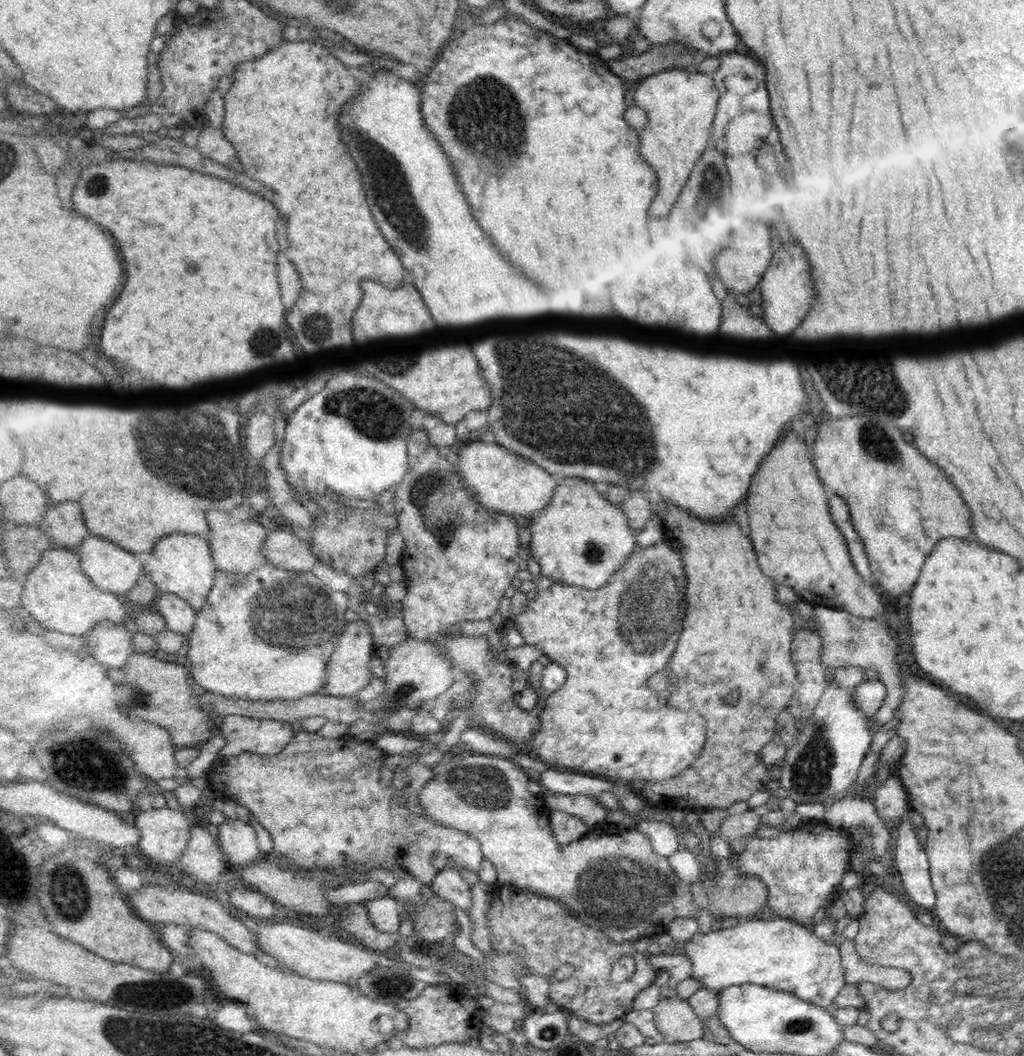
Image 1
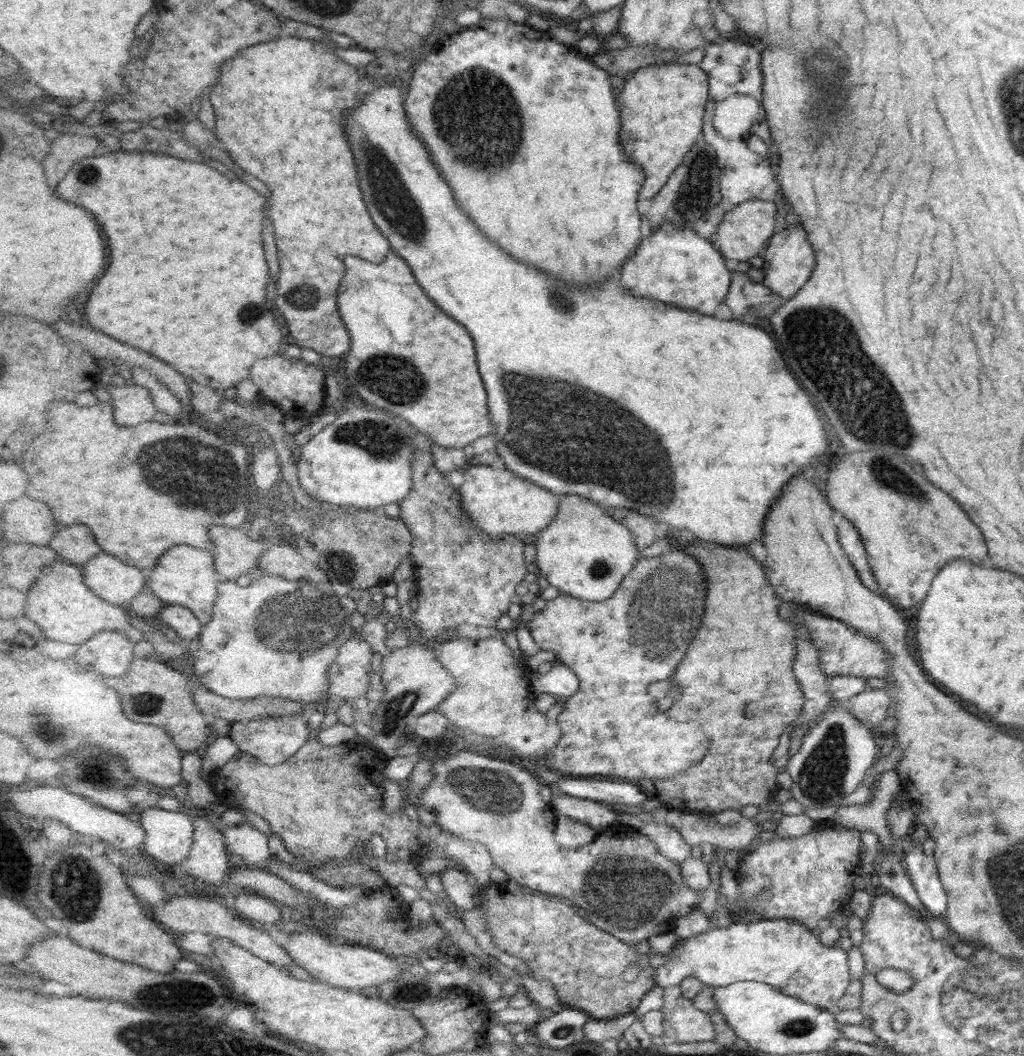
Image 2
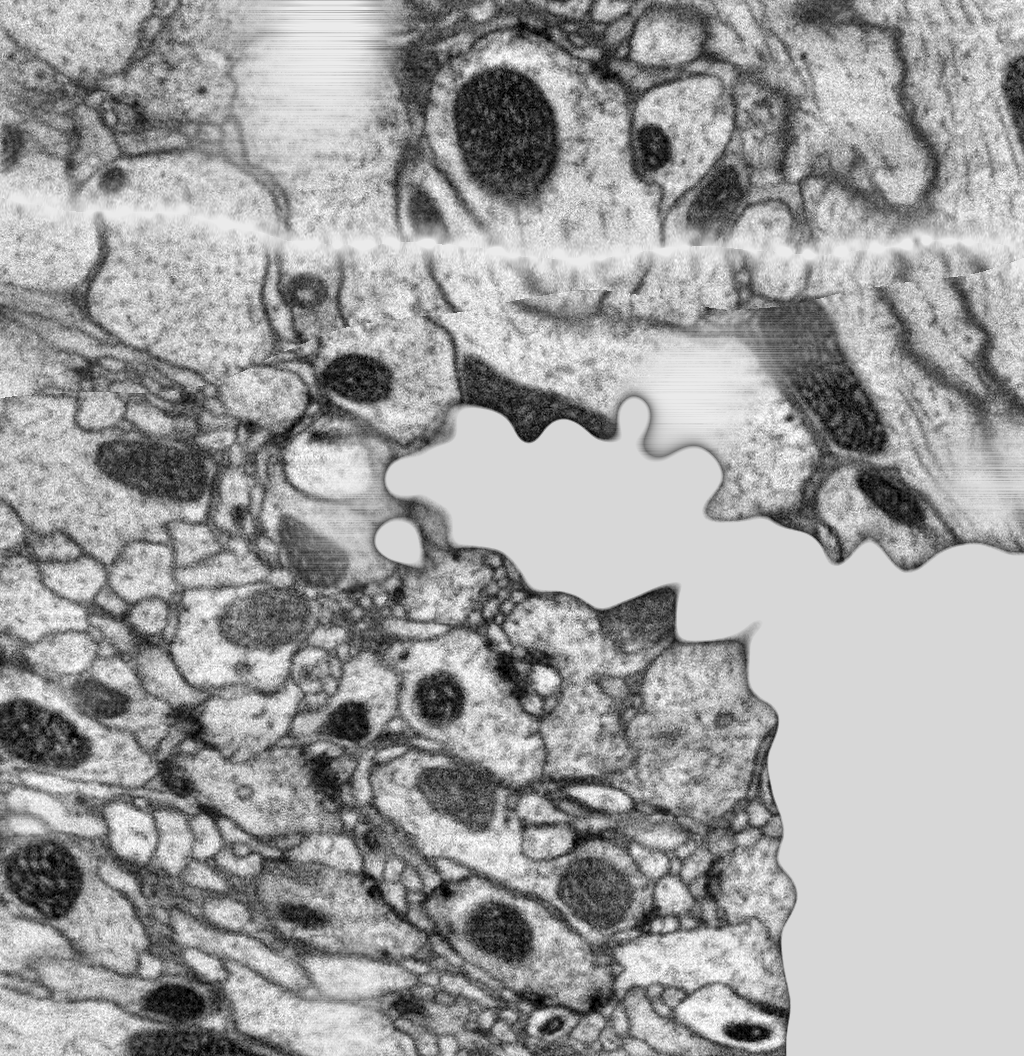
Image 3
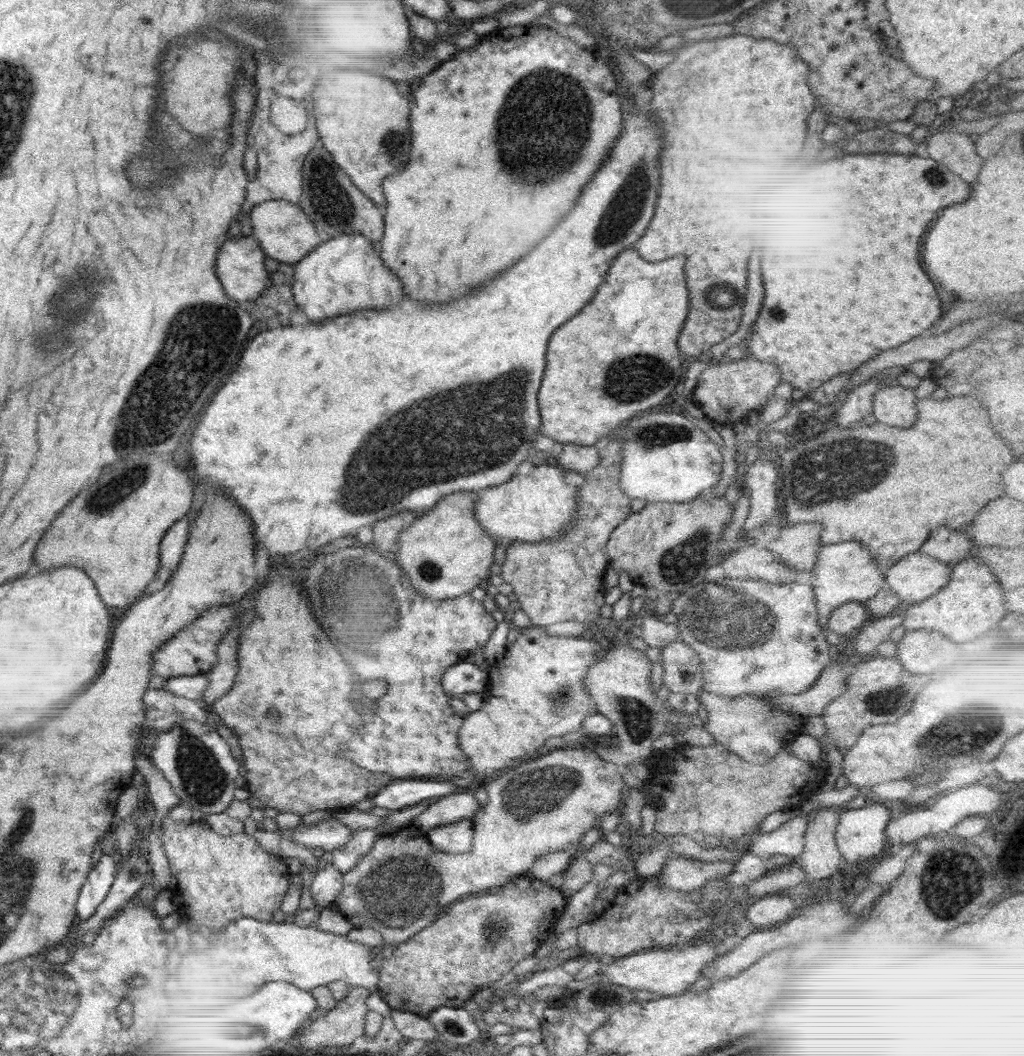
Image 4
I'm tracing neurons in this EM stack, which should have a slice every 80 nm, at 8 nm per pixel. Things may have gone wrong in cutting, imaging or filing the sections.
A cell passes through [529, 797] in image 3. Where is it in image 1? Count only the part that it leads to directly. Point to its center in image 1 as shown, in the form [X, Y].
[586, 809]

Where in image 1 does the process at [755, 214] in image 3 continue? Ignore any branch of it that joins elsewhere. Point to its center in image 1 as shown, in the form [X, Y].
[741, 265]

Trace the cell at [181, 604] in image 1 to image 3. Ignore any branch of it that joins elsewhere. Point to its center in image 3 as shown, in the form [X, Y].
[149, 617]

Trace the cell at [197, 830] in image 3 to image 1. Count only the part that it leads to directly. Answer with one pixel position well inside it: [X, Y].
[237, 840]

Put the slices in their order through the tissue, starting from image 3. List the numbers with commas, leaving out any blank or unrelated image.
3, 4, 2, 1

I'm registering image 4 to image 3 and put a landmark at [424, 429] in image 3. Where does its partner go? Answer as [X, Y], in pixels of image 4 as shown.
[575, 427]

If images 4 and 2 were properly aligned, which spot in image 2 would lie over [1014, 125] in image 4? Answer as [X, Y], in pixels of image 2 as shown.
[9, 125]

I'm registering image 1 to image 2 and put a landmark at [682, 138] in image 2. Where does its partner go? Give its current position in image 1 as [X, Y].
[693, 155]

